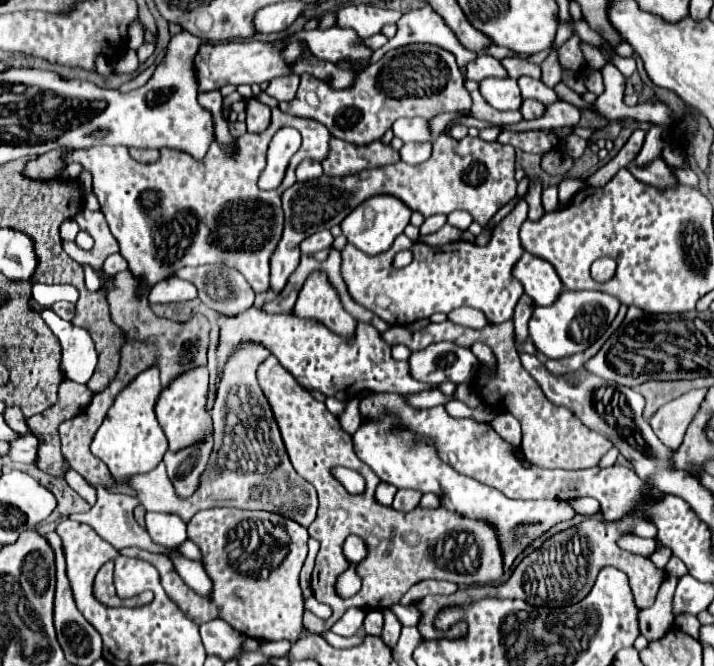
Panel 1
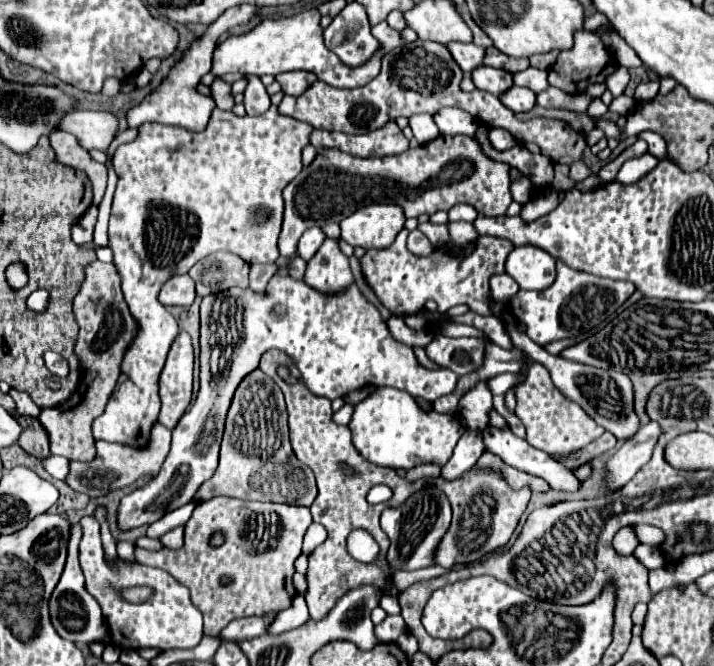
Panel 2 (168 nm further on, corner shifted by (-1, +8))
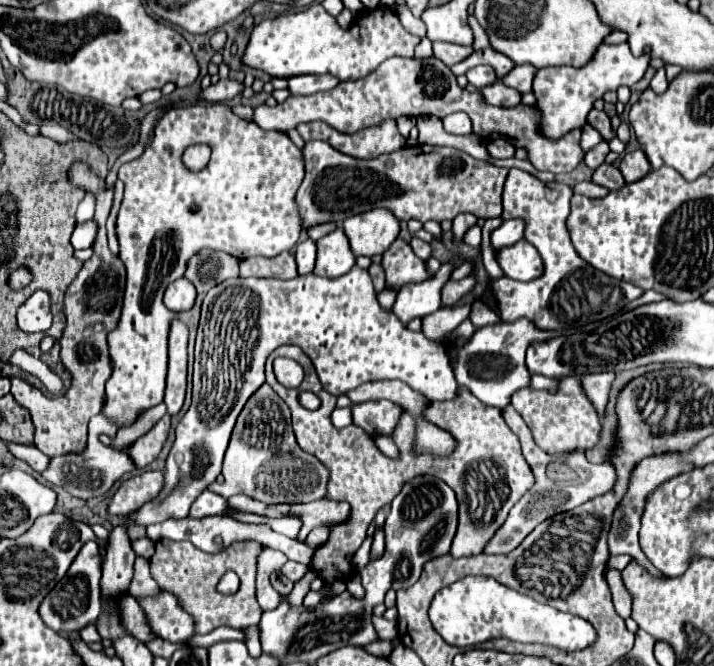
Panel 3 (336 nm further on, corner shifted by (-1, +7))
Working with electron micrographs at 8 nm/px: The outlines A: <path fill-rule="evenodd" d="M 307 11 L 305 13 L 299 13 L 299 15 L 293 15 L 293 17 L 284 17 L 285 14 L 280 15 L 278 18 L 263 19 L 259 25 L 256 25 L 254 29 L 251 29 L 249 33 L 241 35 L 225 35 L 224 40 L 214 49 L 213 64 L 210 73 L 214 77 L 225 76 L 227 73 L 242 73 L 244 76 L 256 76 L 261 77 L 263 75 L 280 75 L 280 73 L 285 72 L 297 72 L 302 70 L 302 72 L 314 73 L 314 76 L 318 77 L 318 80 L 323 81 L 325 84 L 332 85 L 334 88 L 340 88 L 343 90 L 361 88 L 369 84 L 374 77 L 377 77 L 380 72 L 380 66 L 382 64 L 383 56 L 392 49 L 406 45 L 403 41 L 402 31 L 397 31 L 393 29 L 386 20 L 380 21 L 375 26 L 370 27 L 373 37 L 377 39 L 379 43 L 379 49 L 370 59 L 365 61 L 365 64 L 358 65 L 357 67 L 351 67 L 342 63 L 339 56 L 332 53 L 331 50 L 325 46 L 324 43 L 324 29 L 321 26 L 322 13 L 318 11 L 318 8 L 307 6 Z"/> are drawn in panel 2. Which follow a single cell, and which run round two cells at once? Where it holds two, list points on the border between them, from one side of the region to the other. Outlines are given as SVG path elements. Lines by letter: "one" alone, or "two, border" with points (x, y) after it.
A: one

